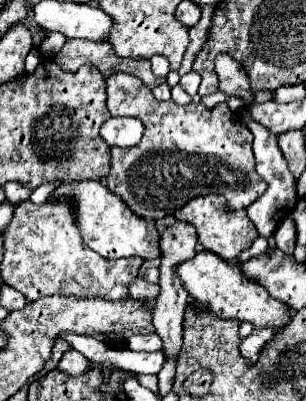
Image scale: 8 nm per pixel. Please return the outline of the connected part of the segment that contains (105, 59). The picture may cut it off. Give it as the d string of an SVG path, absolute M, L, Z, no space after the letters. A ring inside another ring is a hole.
M67 40L59 54L55 54L55 62L65 72L75 72L83 64L95 66L103 76L111 76L115 72L127 72L143 80L147 88L155 88L165 82L165 78L157 78L151 72L149 60L133 60L133 58L117 58L109 44L97 44L91 40Z

